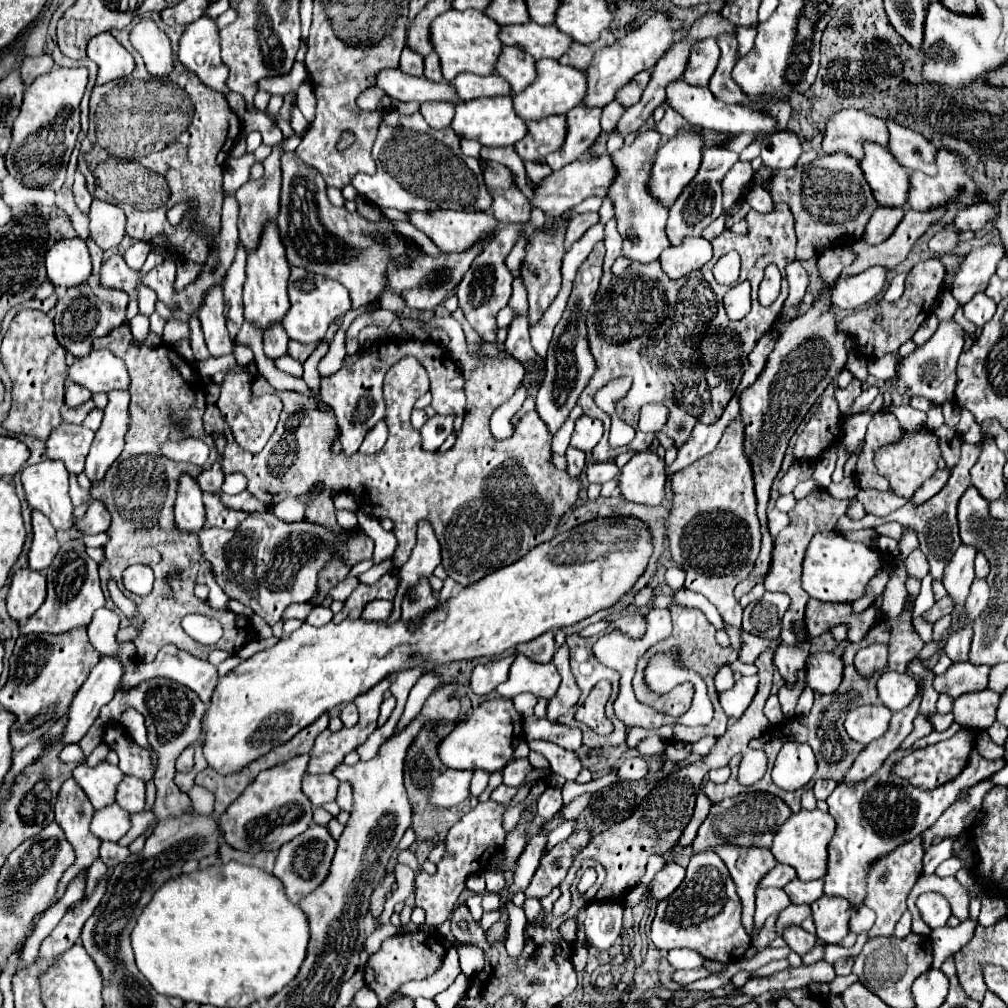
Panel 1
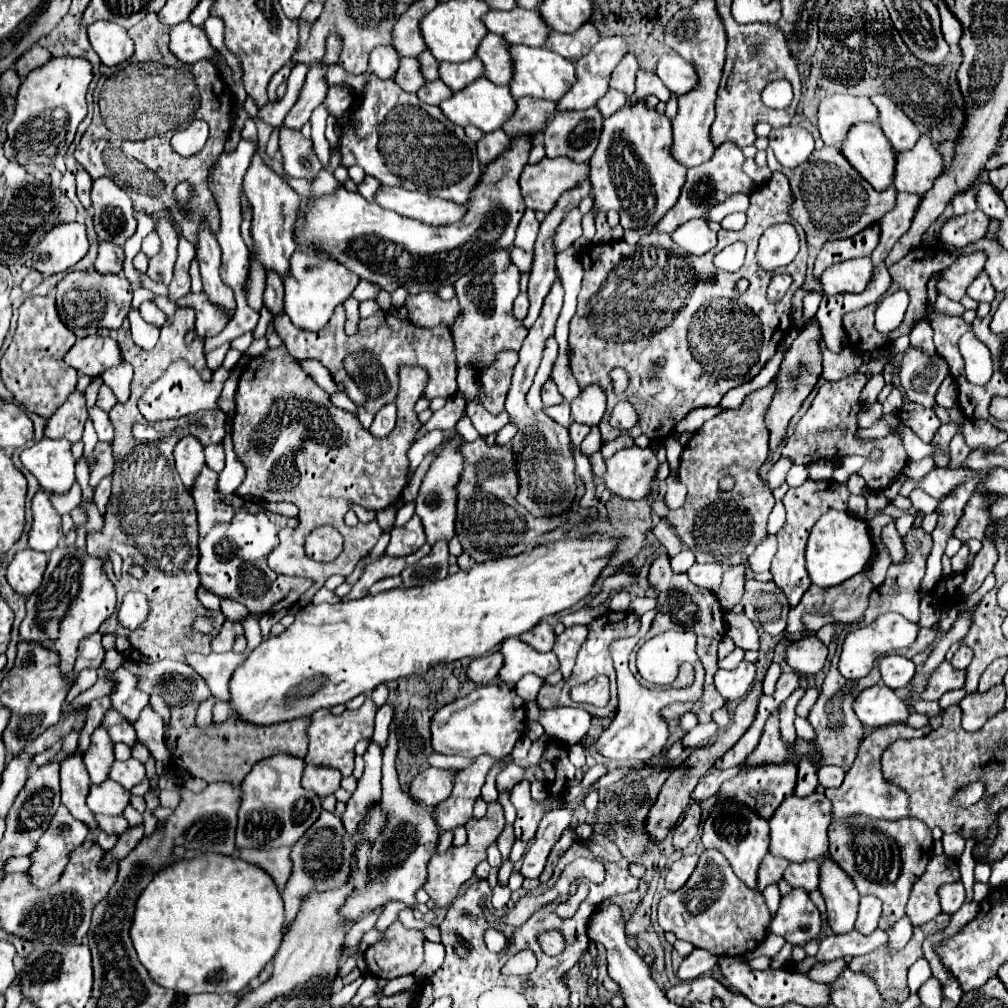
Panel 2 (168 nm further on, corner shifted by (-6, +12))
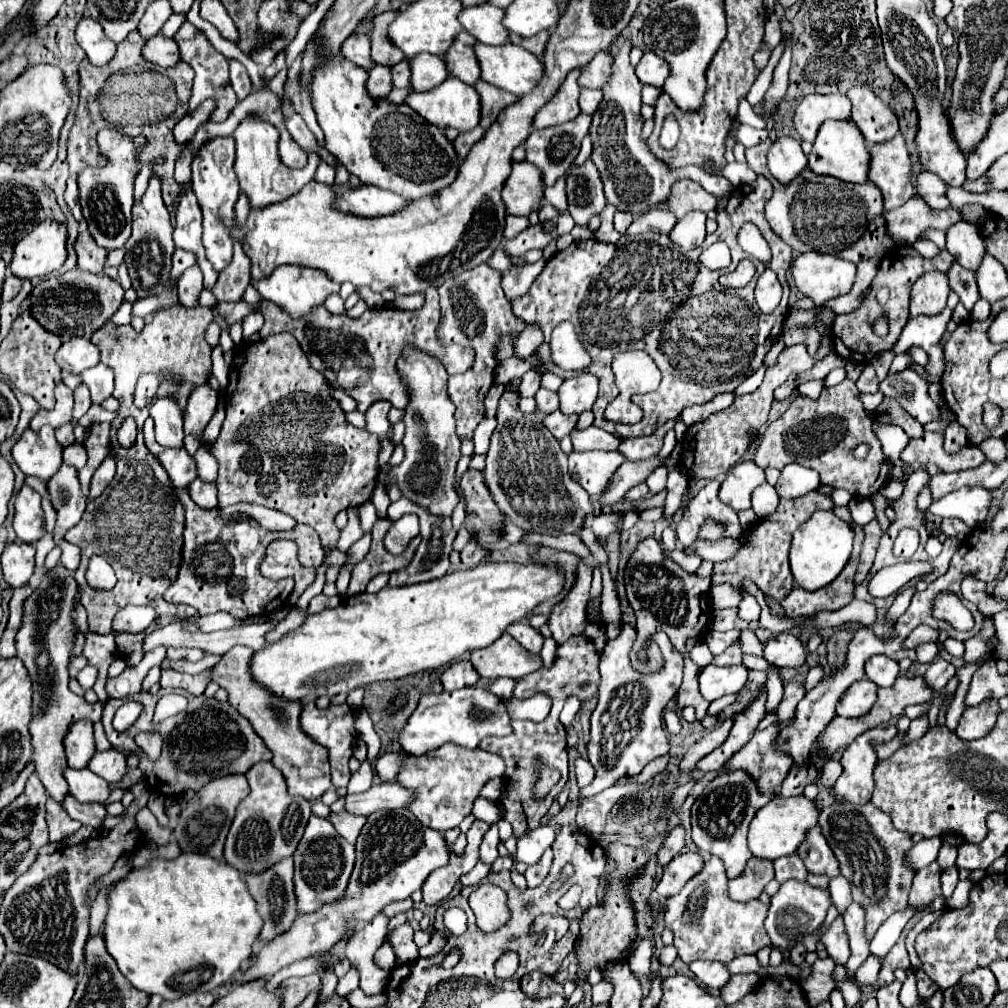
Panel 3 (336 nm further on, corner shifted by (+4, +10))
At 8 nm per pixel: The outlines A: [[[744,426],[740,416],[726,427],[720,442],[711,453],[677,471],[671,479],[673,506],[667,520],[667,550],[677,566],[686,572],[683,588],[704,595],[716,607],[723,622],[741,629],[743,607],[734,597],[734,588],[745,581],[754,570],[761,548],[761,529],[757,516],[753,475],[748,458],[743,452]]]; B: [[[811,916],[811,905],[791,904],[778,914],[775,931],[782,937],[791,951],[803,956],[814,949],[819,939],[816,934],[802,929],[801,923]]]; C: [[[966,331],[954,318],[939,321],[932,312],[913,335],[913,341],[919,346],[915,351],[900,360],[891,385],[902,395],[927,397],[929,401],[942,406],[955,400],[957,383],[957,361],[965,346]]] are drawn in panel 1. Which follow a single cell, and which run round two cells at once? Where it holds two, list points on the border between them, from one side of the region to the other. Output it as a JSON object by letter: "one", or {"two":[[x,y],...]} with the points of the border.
{"A":"one","B":{"two":[[800,926],[789,926],[782,935]]},"C":{"two":[[939,321],[933,333],[919,346]]}}

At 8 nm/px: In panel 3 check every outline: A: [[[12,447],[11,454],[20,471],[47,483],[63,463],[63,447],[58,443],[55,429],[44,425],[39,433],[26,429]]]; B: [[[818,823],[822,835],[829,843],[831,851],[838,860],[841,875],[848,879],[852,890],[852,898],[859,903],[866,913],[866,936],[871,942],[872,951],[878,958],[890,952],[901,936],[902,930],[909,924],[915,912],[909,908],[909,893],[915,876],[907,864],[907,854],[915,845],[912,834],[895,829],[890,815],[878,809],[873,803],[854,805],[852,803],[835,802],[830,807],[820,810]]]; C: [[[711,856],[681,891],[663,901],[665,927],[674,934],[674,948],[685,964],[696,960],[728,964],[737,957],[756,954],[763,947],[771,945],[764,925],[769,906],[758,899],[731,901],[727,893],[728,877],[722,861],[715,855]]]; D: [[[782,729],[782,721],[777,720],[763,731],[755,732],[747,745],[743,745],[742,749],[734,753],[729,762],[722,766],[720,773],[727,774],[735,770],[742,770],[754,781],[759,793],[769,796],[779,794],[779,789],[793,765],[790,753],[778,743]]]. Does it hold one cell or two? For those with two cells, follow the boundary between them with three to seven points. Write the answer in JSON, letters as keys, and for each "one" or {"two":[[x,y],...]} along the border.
{"A":"one","B":{"two":[[908,908],[894,912],[875,931],[870,941]]},"C":"one","D":"one"}

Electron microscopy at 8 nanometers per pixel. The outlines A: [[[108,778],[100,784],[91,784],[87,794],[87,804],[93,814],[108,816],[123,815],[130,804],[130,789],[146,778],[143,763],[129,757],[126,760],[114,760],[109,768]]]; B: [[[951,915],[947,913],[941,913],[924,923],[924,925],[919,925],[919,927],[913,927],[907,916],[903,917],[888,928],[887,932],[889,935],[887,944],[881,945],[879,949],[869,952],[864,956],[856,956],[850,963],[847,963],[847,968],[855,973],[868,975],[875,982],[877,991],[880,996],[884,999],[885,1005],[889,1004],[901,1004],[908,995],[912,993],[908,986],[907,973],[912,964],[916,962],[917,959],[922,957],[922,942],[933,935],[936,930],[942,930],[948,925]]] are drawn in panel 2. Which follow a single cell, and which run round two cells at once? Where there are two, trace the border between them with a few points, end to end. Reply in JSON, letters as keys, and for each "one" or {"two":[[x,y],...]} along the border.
{"A":{"two":[[109,778],[115,780],[129,792]]},"B":{"two":[[913,927],[911,937],[898,951],[889,952],[886,949],[887,944]]}}

